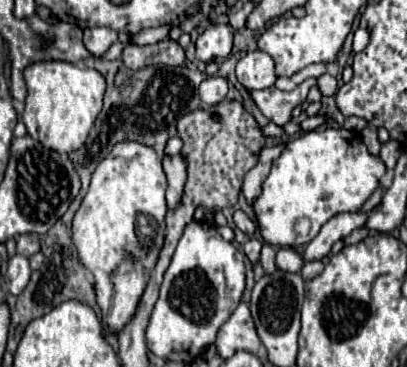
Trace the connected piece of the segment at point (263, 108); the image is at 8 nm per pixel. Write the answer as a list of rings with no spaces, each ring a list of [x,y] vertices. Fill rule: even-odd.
[[[308,78],[292,92],[282,92],[276,86],[270,86],[266,90],[248,90],[248,94],[252,100],[256,100],[256,106],[270,122],[274,122],[276,126],[284,126],[292,118],[292,110],[306,100],[308,90],[314,84],[316,78]]]

